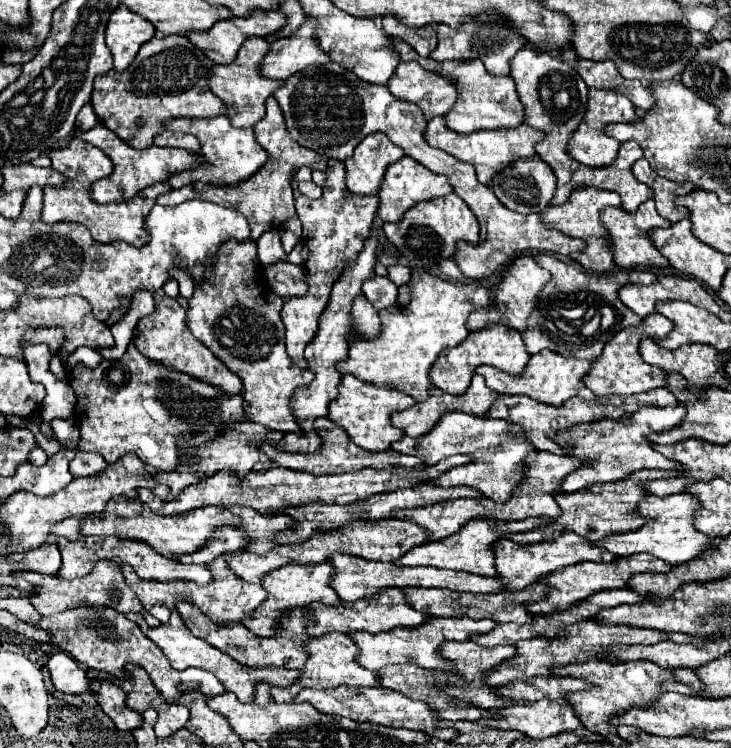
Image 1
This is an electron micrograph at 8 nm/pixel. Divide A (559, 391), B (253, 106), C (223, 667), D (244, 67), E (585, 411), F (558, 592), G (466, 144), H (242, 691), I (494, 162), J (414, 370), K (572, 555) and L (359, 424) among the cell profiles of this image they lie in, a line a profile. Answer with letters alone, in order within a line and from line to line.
A
B D
C H
E
F
G I
J
K
L

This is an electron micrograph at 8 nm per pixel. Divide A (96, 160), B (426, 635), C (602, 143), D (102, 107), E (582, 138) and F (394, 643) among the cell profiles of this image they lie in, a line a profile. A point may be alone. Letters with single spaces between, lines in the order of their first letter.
A
B F
C E
D

